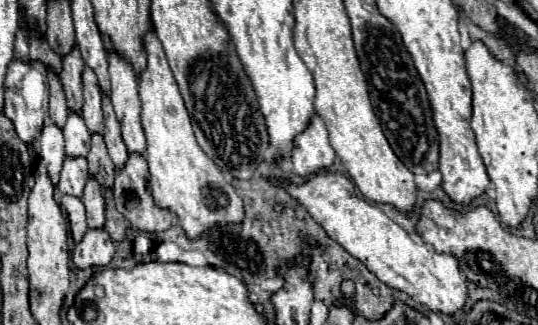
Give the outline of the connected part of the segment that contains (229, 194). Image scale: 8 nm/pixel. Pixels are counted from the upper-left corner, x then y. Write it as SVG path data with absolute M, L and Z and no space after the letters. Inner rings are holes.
M154 29L144 33L142 45L146 49L148 65L142 69L138 79L138 93L142 101L140 117L148 143L146 159L150 167L150 189L156 205L174 211L190 239L196 239L212 225L240 223L244 217L242 199L236 189L226 183L218 165L202 151L202 147L198 147L190 115Z

